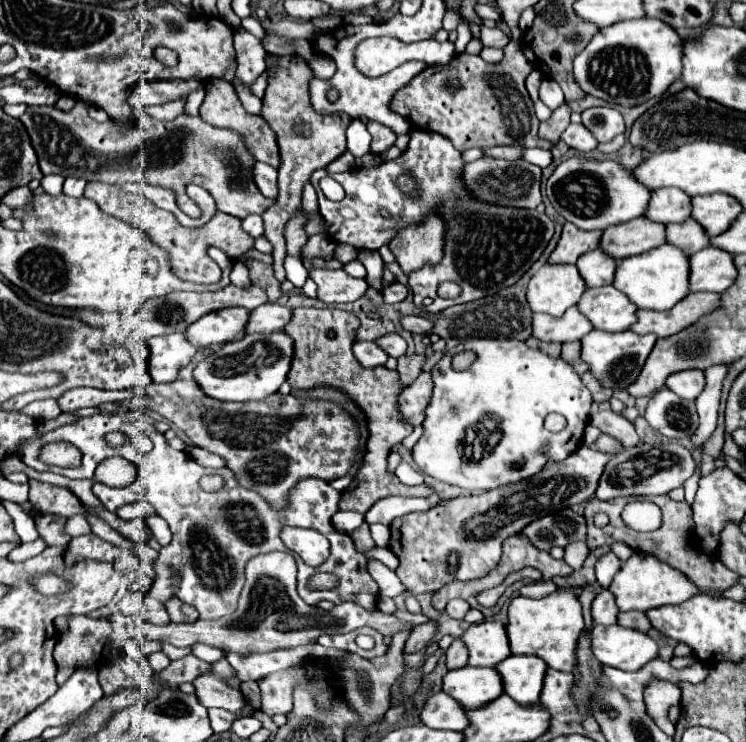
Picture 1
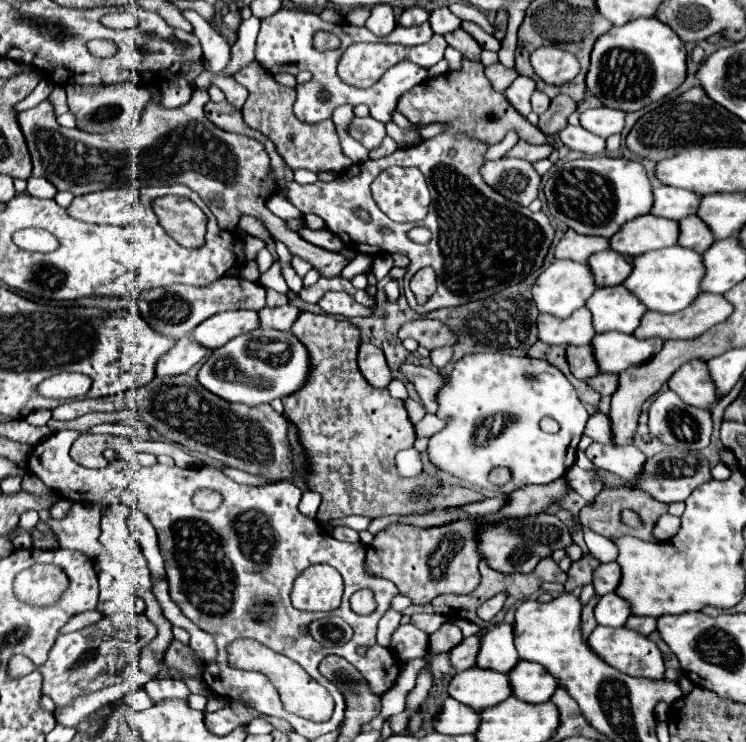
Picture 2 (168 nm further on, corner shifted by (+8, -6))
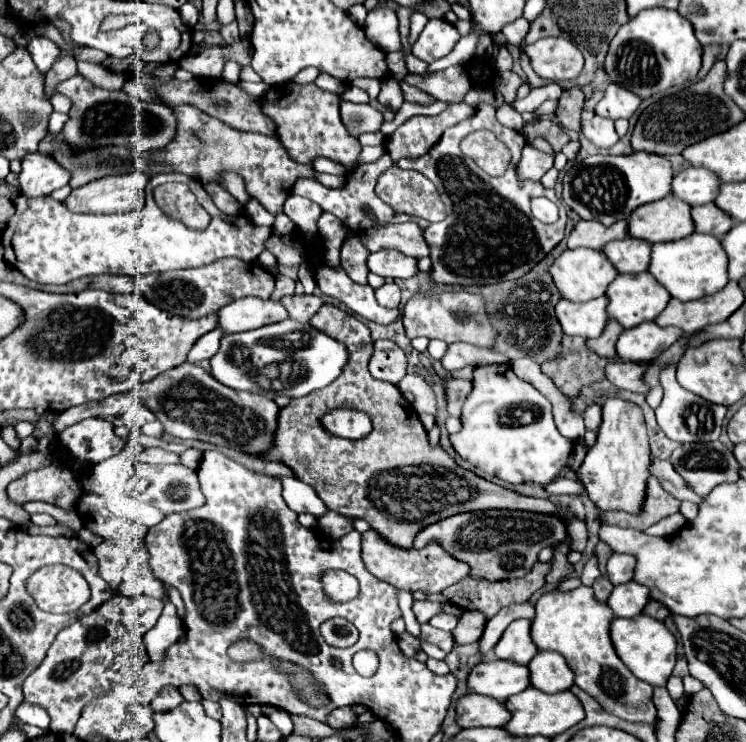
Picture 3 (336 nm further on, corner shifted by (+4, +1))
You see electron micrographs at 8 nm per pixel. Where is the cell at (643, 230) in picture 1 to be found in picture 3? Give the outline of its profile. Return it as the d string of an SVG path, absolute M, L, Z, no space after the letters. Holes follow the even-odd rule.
M668 195L656 203L648 203L628 219L628 235L648 243L684 239L694 231L690 207Z

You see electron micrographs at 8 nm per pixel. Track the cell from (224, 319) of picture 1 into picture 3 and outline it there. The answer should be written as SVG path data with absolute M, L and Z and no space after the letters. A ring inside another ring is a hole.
M244 297L240 301L232 301L224 305L218 311L218 327L224 333L240 333L282 321L286 317L288 313L284 313L284 307L278 301Z

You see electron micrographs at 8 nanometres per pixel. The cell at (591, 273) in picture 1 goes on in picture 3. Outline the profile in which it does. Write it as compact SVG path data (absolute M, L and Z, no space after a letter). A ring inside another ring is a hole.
M626 237L626 239L604 245L602 251L618 273L640 273L648 269L650 243L646 241Z

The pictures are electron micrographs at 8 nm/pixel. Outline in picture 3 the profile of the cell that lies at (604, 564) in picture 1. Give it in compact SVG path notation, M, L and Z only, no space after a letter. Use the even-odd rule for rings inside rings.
M614 553L608 559L608 579L610 579L610 583L612 585L628 583L634 575L634 565L636 565L636 559L632 555Z

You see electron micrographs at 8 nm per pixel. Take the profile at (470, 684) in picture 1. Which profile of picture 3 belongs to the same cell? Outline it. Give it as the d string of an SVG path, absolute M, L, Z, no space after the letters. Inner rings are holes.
M488 661L478 663L468 675L468 689L480 695L490 695L498 701L506 701L510 695L524 691L530 685L528 667L512 661Z

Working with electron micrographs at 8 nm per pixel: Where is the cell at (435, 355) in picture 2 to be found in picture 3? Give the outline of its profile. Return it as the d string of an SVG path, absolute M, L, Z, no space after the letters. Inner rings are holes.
M452 343L448 345L442 357L442 367L446 371L456 371L466 365L480 365L480 363L494 363L494 361L504 361L504 355L498 355L496 351L488 351L488 349L478 349L466 343Z

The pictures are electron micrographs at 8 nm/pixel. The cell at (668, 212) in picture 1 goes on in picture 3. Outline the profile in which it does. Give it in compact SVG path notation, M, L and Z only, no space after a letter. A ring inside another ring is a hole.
M686 167L672 179L672 193L690 207L714 201L718 191L720 191L720 181L708 169Z

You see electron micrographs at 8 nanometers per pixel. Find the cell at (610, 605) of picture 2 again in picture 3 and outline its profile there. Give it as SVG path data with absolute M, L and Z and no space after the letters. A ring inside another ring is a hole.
M634 581L614 587L608 597L608 607L614 611L614 617L636 617L648 603L648 589Z

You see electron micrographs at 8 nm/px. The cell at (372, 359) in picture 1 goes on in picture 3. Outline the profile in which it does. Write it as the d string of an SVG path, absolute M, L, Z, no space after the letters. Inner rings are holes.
M388 339L374 341L374 353L370 357L370 373L374 379L398 385L398 381L406 375L404 351Z

